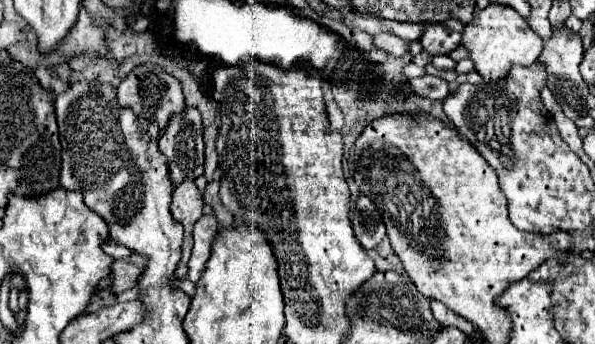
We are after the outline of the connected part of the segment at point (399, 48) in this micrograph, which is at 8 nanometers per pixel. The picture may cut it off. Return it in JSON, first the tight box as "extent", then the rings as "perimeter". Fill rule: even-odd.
{"extent":[375,32,409,56],"perimeter":[[[381,32],[381,34],[377,34],[377,36],[375,36],[375,48],[385,50],[385,52],[389,52],[389,54],[393,54],[393,56],[405,56],[405,54],[409,52],[407,42],[401,40],[399,36],[391,34],[391,32]]]}

